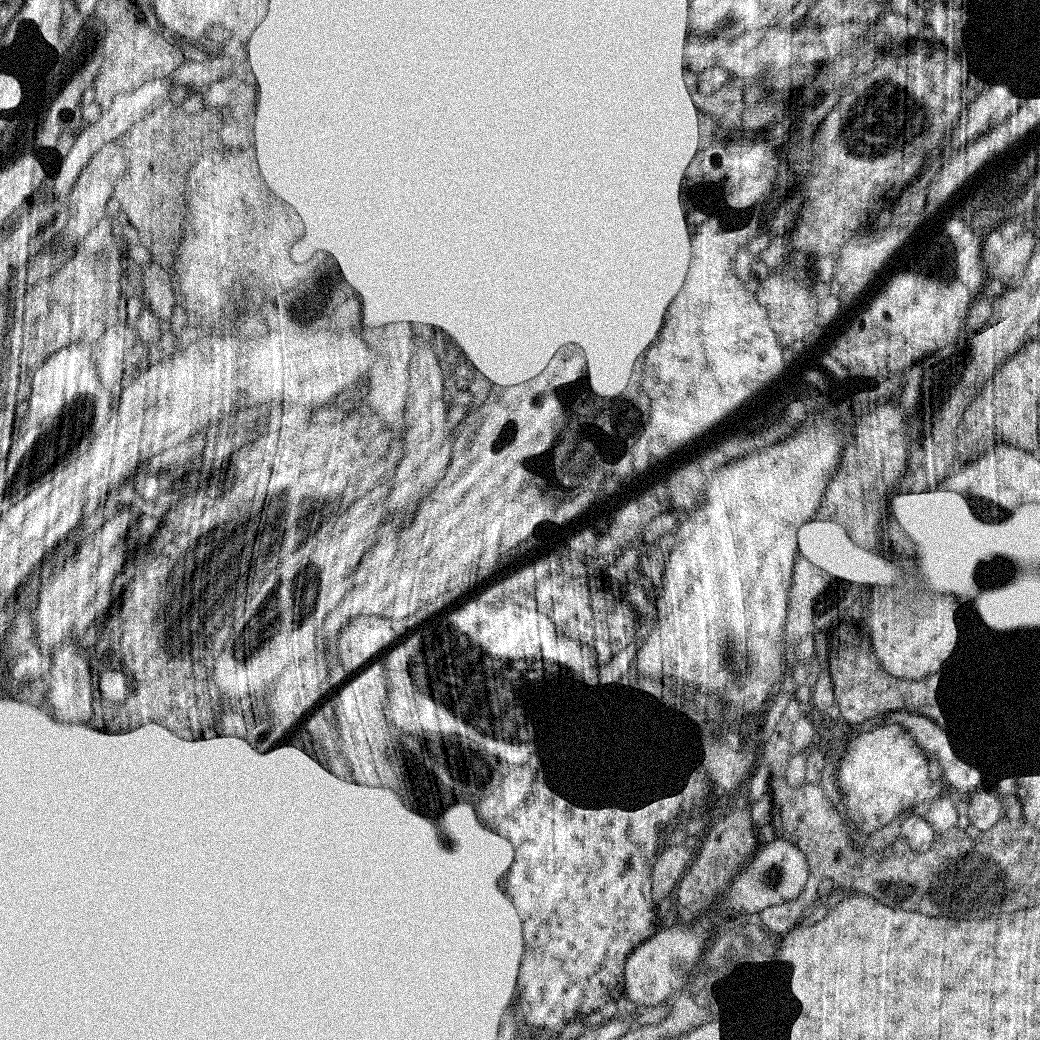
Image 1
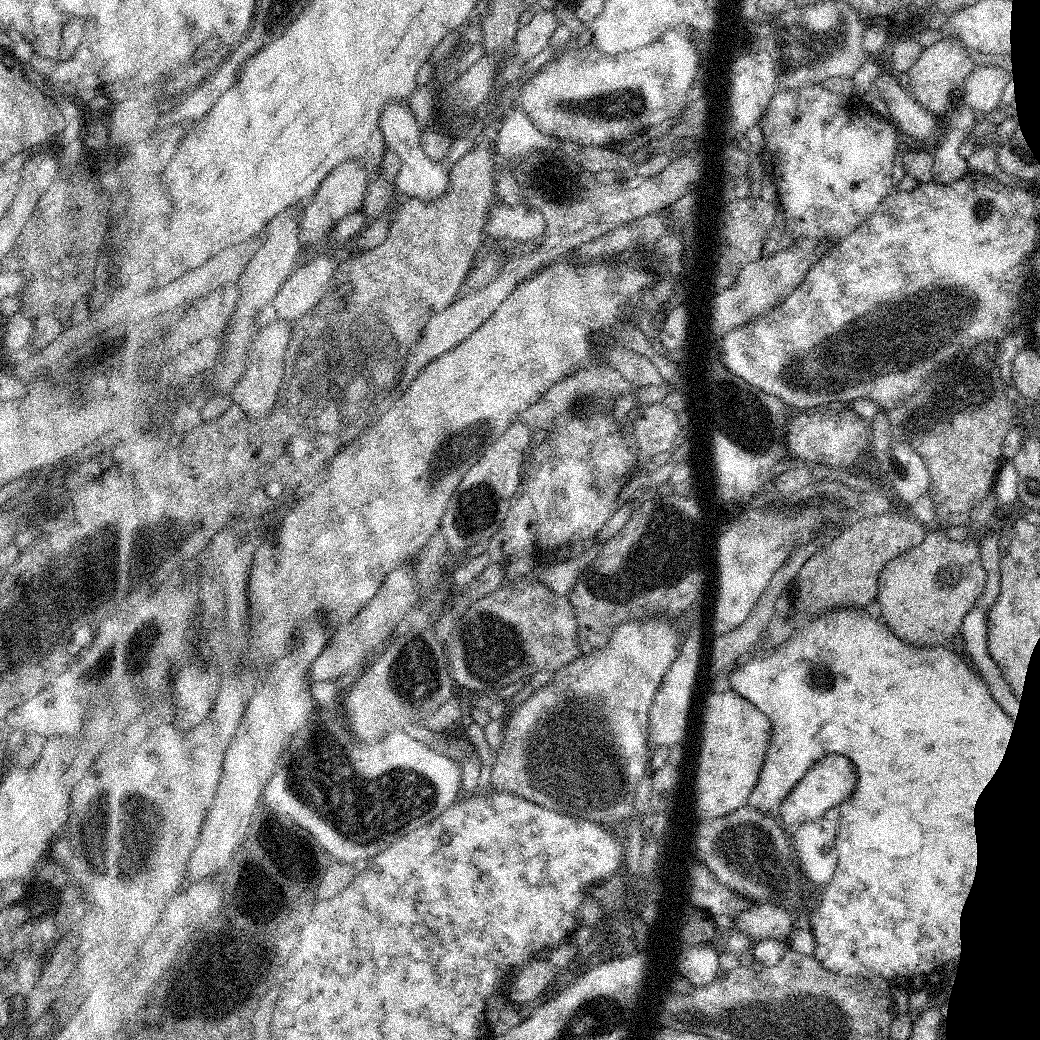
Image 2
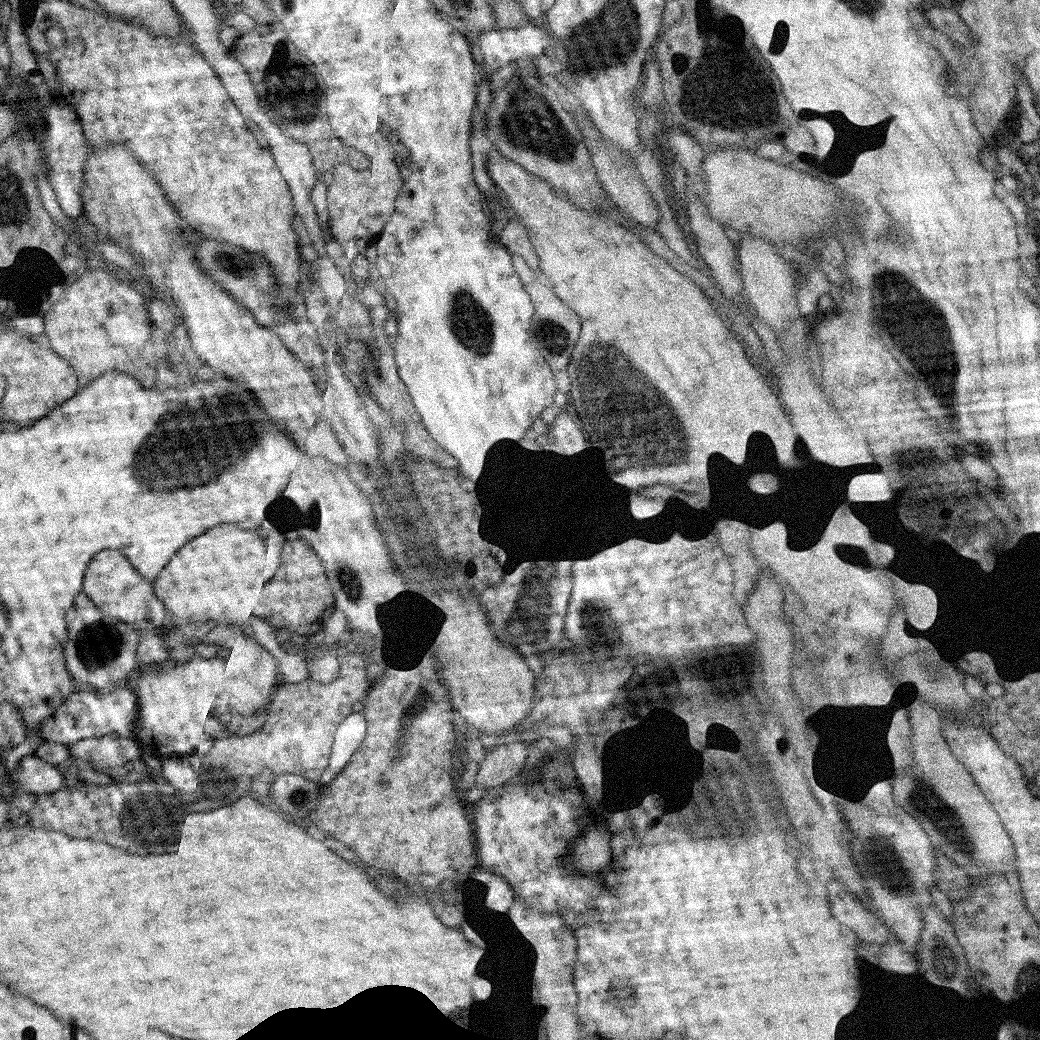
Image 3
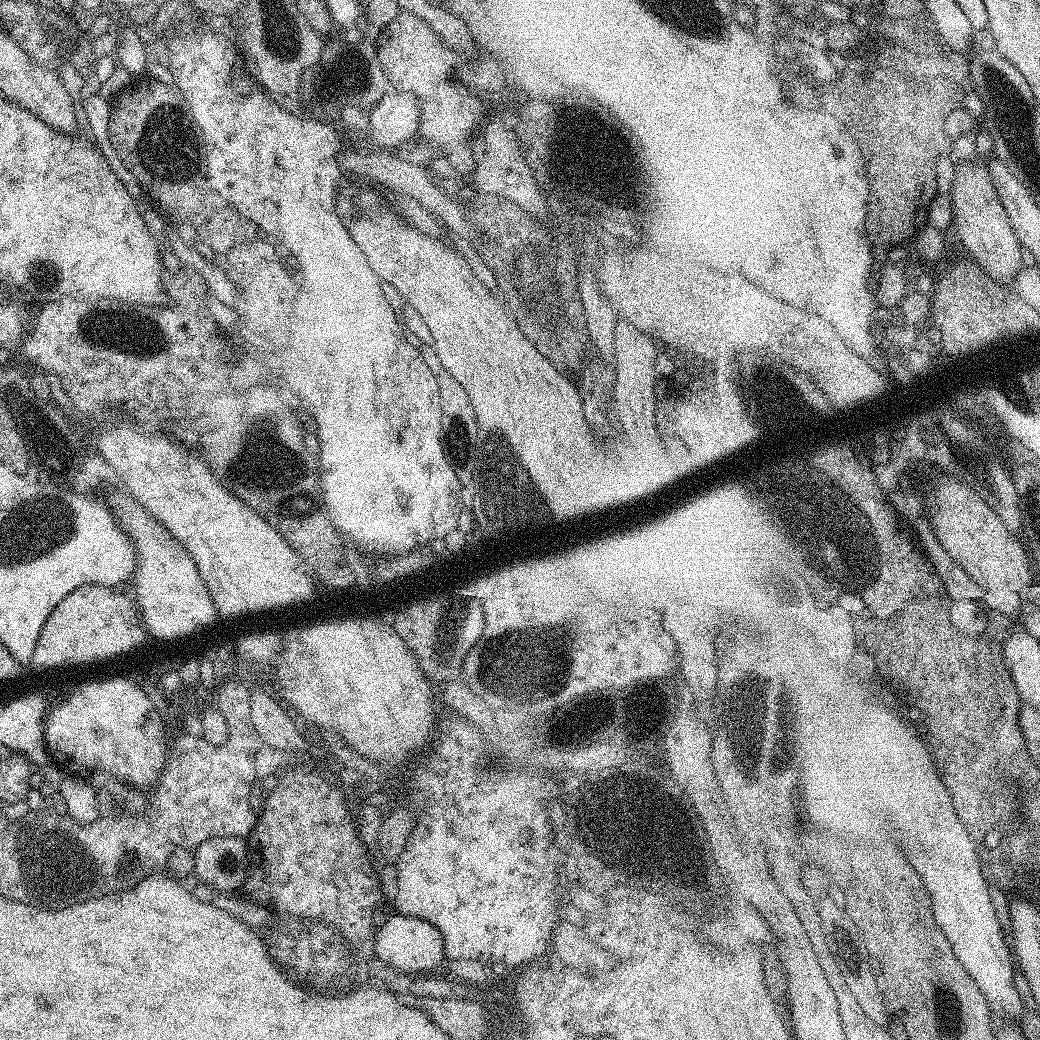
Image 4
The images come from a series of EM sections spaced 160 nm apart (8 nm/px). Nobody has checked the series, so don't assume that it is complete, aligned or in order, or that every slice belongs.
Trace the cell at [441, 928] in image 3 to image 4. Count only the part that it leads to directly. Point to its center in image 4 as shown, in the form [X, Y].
[141, 1022]

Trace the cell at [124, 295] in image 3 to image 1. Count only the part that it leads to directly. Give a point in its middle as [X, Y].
[1006, 412]

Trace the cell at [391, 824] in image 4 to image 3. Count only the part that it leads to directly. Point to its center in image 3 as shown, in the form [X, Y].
[503, 764]

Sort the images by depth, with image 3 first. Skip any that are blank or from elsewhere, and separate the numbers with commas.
3, 4, 1, 2

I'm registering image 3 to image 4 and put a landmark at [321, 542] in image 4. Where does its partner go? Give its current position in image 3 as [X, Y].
[419, 427]

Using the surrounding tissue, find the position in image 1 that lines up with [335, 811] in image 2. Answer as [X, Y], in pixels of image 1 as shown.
[489, 708]

